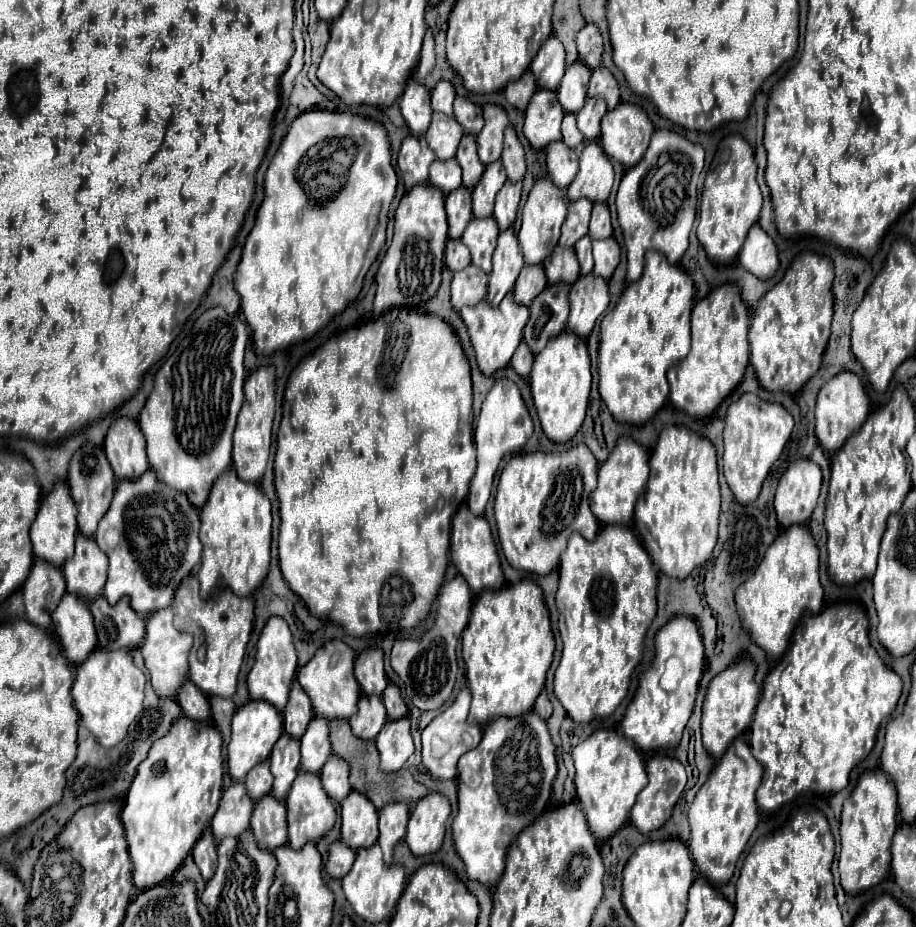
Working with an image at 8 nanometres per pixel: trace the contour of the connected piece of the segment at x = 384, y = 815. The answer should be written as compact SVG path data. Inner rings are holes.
M388 803L380 811L380 837L378 837L378 845L384 851L384 859L386 859L388 867L394 863L394 849L396 849L396 845L406 835L408 817L410 817L410 811L408 811L408 807L404 803Z

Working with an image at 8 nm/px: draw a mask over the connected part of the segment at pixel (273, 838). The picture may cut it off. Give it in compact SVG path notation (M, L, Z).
M272 795L256 801L250 829L260 849L274 851L288 843L286 805L276 801Z

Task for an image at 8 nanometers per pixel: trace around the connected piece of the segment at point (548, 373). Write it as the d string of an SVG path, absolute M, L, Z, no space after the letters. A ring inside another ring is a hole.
M564 331L552 337L552 341L548 341L548 345L534 357L534 369L530 373L530 391L542 423L542 431L550 441L564 443L576 435L586 417L590 385L590 357L586 341L582 337Z

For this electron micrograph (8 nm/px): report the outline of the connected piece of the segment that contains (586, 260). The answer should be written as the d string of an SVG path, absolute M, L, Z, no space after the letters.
M582 237L576 247L576 257L578 257L578 263L580 263L580 275L588 275L592 273L592 267L594 267L594 261L592 261L592 241L590 237Z

